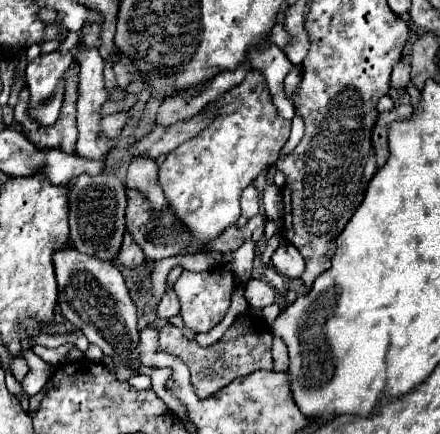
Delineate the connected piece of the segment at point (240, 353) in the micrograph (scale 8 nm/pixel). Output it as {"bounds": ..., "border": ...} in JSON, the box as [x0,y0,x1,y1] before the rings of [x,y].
{"bounds":[159,320,273,398],"border":[[[245,320],[239,330],[231,328],[231,332],[233,334],[227,332],[215,344],[211,344],[207,348],[199,348],[199,346],[193,346],[195,344],[193,340],[187,340],[181,334],[181,328],[165,324],[159,330],[159,344],[163,346],[163,350],[165,350],[167,344],[177,344],[175,354],[189,366],[189,370],[191,370],[191,382],[193,382],[199,398],[207,398],[207,396],[215,394],[217,390],[221,390],[223,386],[227,386],[229,382],[233,382],[235,378],[247,376],[247,374],[251,374],[255,370],[273,370],[271,330],[255,328],[249,320]]]}

